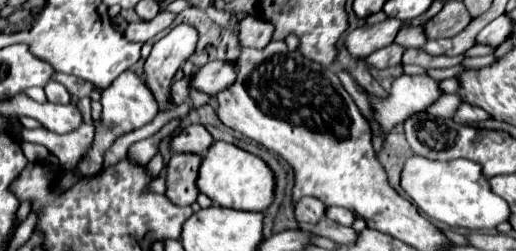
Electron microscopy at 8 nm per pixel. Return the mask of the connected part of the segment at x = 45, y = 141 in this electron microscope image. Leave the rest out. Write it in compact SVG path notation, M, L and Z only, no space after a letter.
M83 123L77 131L67 135L55 135L51 131L45 131L43 127L37 129L21 129L21 139L31 143L45 145L61 163L63 169L75 169L77 163L89 153L89 147L93 147L95 139L95 127L93 123Z

